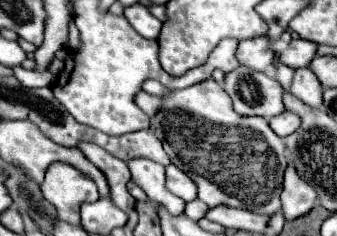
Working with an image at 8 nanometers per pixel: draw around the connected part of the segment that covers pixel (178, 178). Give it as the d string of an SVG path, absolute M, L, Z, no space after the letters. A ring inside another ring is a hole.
M174 165L166 167L166 187L168 187L168 191L172 191L176 197L184 199L186 203L196 199L196 183Z

